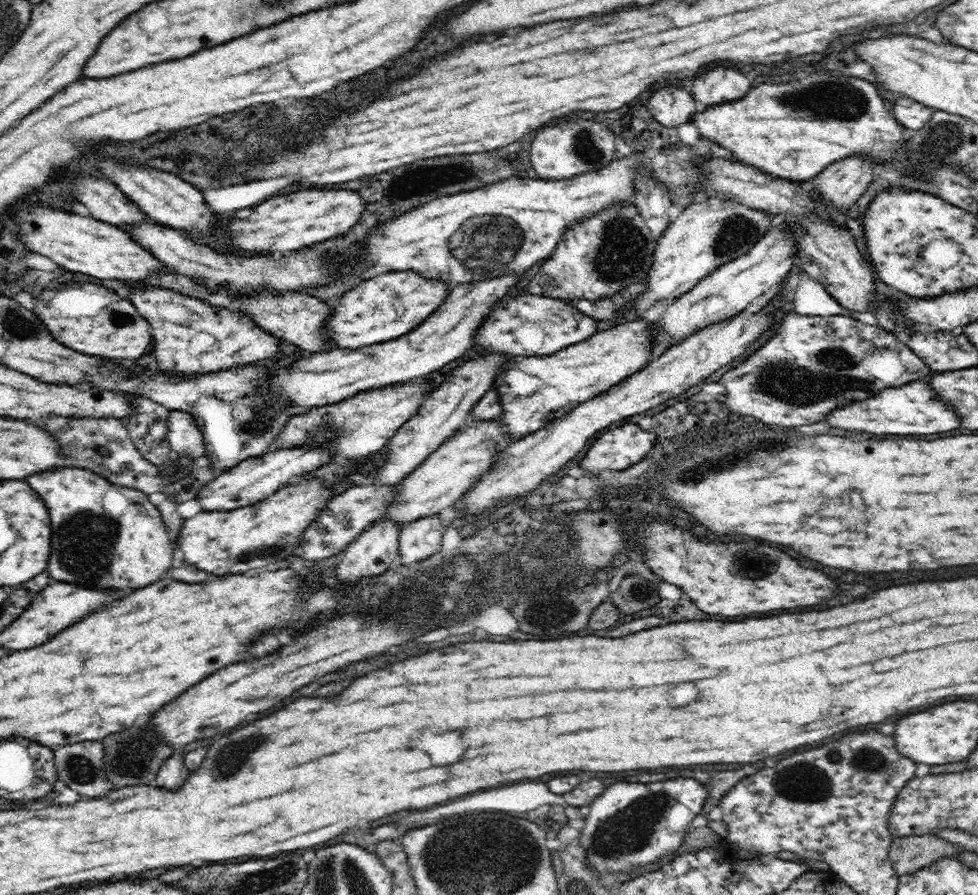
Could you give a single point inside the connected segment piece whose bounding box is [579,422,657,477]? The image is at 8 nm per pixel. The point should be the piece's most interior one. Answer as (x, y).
(618, 448)

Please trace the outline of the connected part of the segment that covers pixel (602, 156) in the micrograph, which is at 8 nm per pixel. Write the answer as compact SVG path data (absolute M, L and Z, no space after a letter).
M562 120L554 126L542 128L536 134L530 150L530 160L542 180L564 180L591 171L597 172L612 162L615 137L612 130L604 128L600 122L594 120Z

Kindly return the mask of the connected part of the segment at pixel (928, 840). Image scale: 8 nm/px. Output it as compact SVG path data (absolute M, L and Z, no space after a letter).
M908 835L907 837L893 838L889 857L899 876L912 874L921 868L931 865L942 857L956 855L955 844L942 836Z

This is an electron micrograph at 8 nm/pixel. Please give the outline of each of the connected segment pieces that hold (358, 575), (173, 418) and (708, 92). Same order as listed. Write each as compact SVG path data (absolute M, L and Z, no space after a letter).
M383 517L376 520L368 529L359 534L343 551L344 558L338 563L336 568L336 576L340 580L340 584L344 586L352 586L356 582L360 582L362 578L368 576L378 576L384 574L390 564L395 562L396 555L399 554L399 534L401 527L397 522L392 522Z
M170 411L167 439L175 455L188 455L194 460L192 463L205 458L204 437L191 414L184 411Z
M718 66L714 70L708 70L704 76L696 78L692 96L696 100L696 110L702 112L712 104L744 98L748 90L750 90L750 82L742 72L734 68Z

